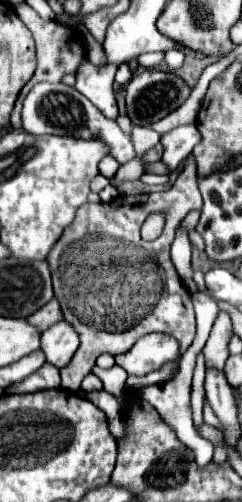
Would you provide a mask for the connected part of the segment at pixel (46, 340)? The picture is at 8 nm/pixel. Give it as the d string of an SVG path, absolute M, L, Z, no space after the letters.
M62 320L44 332L42 346L44 346L46 360L54 364L58 370L62 370L66 368L66 364L70 364L78 348L78 336L72 332L70 324Z

